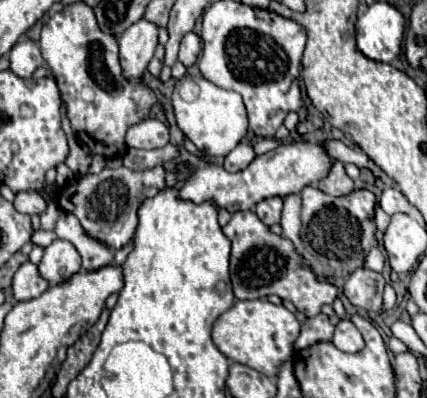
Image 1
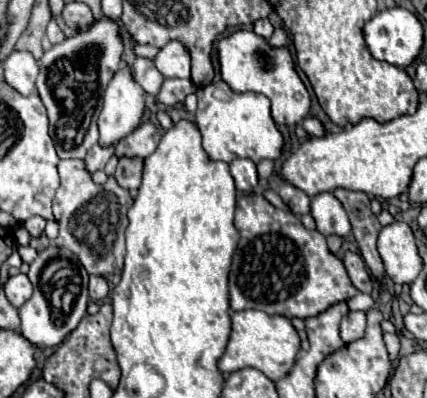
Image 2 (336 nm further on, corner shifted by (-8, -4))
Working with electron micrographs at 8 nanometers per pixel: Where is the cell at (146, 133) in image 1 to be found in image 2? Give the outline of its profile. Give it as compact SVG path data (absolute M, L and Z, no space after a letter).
M142 122L132 134L128 134L126 138L122 138L118 142L116 154L118 156L146 158L148 154L152 154L156 150L160 138L162 138L162 134L152 122Z

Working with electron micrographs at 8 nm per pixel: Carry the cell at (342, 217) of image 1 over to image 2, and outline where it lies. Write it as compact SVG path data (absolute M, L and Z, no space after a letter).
M332 192L314 196L312 204L310 204L310 212L316 220L316 230L320 230L320 234L324 234L324 236L336 234L340 238L346 238L352 230L346 210L342 208L342 204L338 202L338 198Z

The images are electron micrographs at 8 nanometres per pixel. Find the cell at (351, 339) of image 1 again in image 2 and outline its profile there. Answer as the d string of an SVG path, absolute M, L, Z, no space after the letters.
M348 312L342 318L340 336L346 344L354 342L354 340L360 340L364 336L364 330L366 330L366 314L364 312Z

